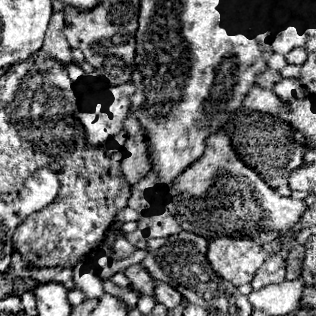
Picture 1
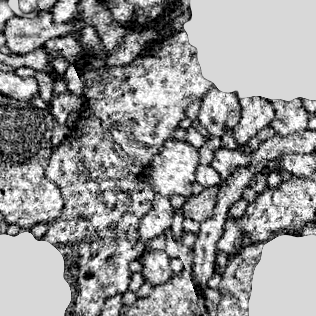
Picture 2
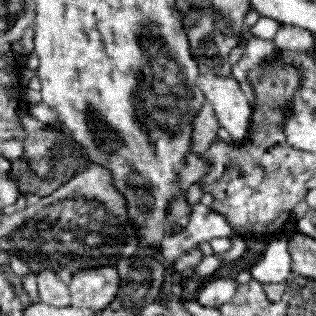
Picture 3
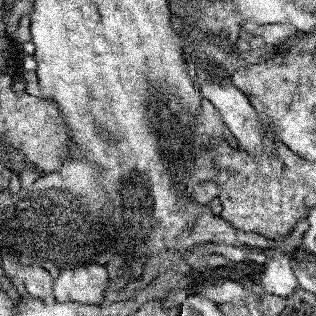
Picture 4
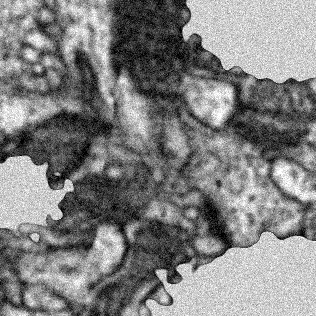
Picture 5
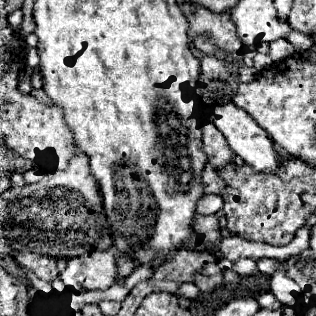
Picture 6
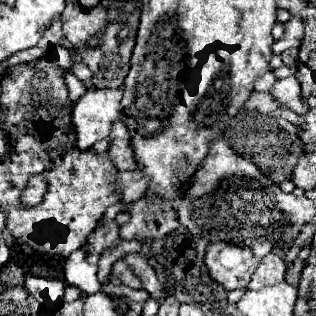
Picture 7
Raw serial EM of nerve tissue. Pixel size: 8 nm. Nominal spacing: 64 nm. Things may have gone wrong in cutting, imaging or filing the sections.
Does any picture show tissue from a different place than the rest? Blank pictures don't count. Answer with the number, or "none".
2

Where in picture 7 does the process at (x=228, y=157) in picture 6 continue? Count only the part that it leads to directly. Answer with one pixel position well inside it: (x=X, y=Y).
(x=119, y=150)

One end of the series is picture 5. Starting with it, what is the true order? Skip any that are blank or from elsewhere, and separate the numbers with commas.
5, 1, 7, 3, 4, 6

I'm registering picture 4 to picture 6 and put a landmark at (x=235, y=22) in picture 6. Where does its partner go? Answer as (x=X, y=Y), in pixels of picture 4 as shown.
(x=230, y=8)

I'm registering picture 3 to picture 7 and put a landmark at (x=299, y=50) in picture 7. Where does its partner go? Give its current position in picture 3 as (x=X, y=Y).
(x=16, y=74)

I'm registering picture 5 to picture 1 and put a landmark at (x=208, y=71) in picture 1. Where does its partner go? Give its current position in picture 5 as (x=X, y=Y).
(x=101, y=78)

